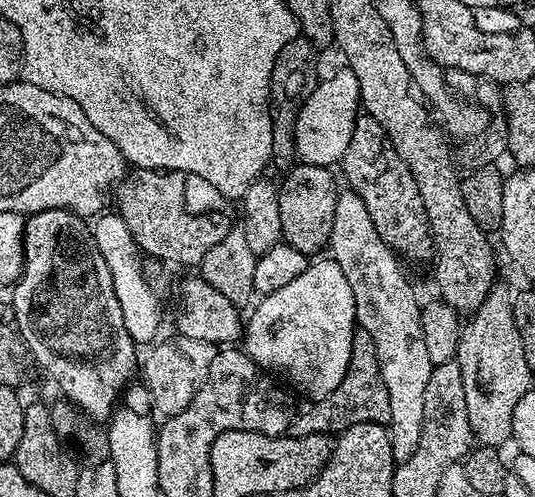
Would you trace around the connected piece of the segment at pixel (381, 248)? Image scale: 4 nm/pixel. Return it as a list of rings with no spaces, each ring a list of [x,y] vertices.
[[[351,190],[338,193],[328,252],[340,270],[344,270],[348,286],[352,286],[357,327],[372,334],[372,342],[376,342],[380,374],[384,378],[384,386],[388,386],[388,402],[392,405],[388,425],[392,454],[395,461],[407,460],[412,450],[416,450],[416,442],[420,442],[420,434],[424,430],[424,390],[435,366],[424,346],[420,326],[422,304],[398,265],[399,257],[383,242],[380,234],[376,234],[368,206],[364,206],[362,199]]]

